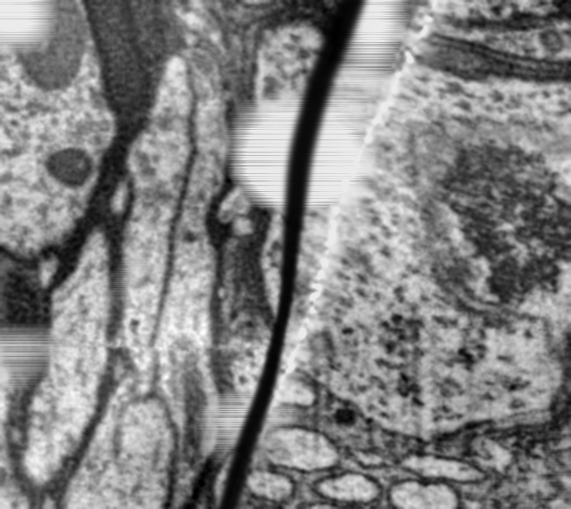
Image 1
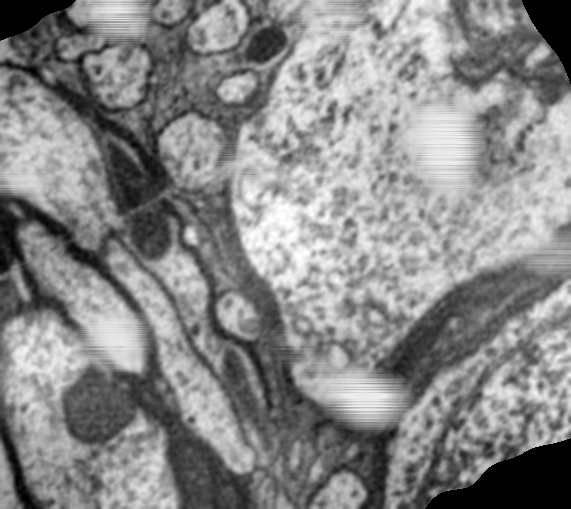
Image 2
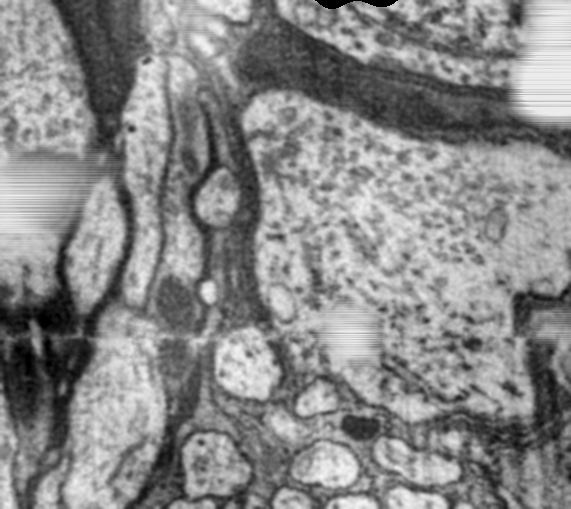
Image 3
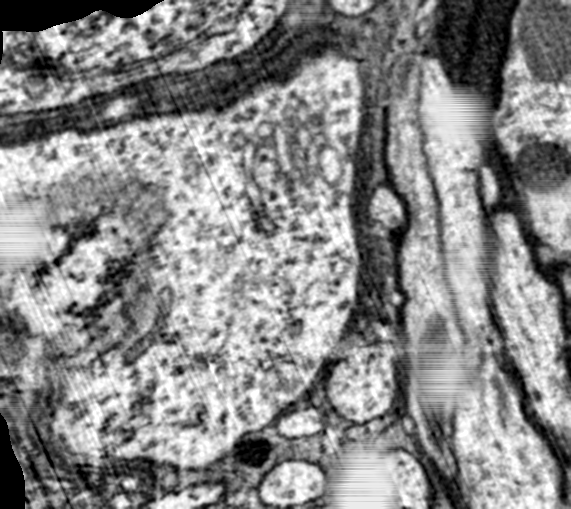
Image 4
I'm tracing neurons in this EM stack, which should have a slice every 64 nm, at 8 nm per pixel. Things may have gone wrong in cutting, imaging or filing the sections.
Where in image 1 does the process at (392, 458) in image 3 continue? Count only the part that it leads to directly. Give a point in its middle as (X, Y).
(433, 469)

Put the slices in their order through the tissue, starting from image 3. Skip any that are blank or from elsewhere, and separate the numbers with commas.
3, 2, 4, 1

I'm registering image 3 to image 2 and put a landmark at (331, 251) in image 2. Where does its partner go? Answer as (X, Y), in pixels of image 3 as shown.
(328, 214)

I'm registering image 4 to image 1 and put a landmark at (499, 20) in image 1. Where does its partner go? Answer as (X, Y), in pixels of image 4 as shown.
(80, 63)

